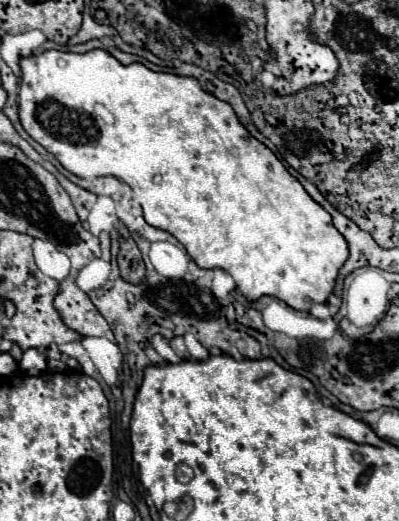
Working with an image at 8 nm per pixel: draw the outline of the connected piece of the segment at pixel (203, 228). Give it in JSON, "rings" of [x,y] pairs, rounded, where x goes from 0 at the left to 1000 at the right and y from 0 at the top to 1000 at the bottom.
{"rings":[[[118,96],[98,107],[68,107],[53,115],[53,157],[48,157],[48,230],[63,253],[98,273],[123,296],[133,296],[163,326],[198,342],[253,342],[253,338],[288,338],[303,349],[323,353],[328,365],[338,369],[358,415],[368,430],[404,438],[424,449],[434,449],[474,484],[484,503],[499,514],[554,514],[579,526],[589,537],[594,553],[609,560],[609,568],[624,580],[649,576],[654,568],[689,568],[709,576],[719,587],[734,595],[769,599],[779,583],[815,580],[840,549],[850,514],[865,507],[875,491],[875,476],[865,468],[865,457],[840,441],[830,430],[830,415],[759,365],[759,357],[714,326],[714,319],[694,307],[694,299],[649,269],[639,269],[609,238],[594,230],[584,207],[539,188],[534,180],[514,177],[489,150],[474,146],[444,146],[444,142],[419,142],[419,138],[383,138],[353,119],[333,119],[323,127],[303,123],[288,115],[268,96],[223,96],[213,104],[188,104],[188,100],[158,100],[158,96]]]}

